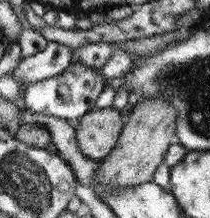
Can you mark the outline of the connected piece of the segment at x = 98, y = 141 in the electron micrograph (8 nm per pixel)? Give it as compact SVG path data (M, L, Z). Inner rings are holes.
M113 107L93 110L76 124L77 147L91 161L103 161L120 139L126 118Z

